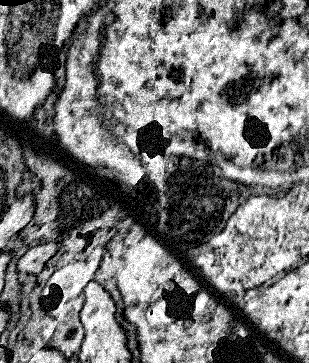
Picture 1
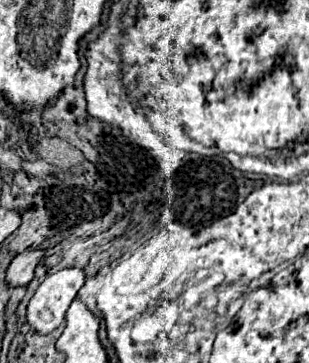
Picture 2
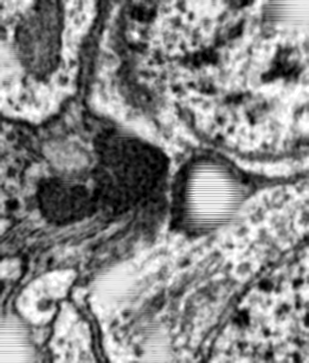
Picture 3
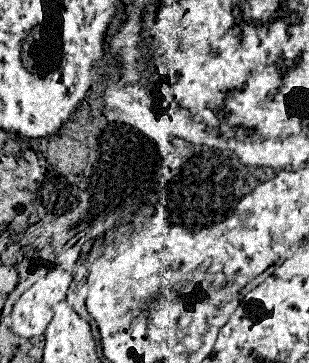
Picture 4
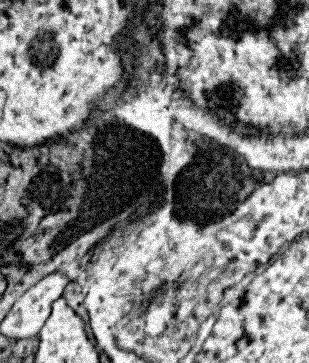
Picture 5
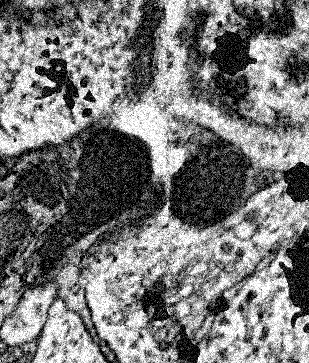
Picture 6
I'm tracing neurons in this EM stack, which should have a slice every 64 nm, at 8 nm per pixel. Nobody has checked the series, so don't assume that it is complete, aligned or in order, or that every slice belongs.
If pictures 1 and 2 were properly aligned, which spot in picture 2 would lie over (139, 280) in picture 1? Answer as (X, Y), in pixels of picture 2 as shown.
(127, 297)

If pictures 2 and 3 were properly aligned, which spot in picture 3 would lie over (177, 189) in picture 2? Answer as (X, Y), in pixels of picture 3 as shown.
(176, 194)

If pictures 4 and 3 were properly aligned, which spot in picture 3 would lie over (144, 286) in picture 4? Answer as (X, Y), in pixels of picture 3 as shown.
(146, 286)

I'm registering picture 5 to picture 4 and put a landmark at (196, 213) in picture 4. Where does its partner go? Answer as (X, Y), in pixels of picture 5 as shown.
(200, 210)

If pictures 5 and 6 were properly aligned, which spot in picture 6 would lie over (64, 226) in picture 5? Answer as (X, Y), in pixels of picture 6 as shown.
(61, 225)

